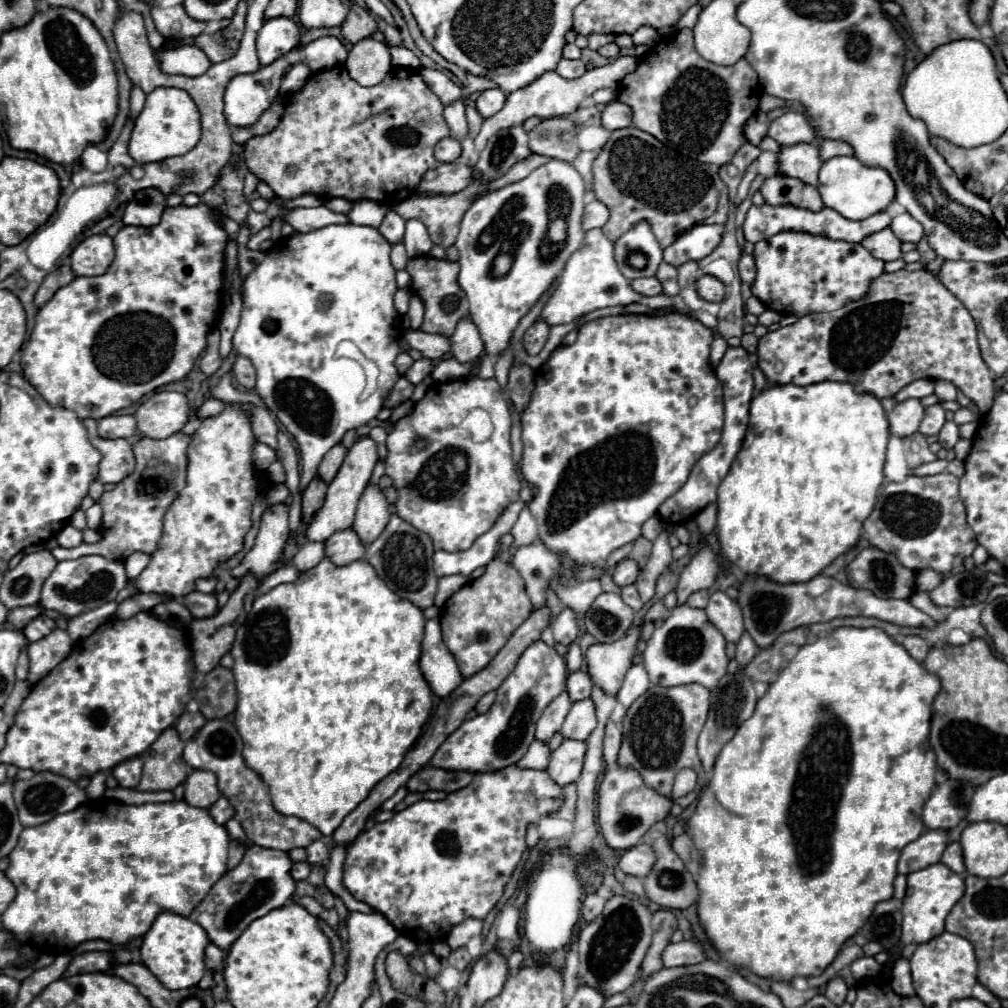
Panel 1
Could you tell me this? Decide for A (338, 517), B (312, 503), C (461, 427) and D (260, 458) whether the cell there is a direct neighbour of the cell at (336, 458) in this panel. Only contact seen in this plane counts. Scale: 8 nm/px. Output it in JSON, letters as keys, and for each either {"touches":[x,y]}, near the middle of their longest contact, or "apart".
{"A":{"touches":[339,466]},"B":{"touches":[322,478]},"C":"apart","D":"apart"}

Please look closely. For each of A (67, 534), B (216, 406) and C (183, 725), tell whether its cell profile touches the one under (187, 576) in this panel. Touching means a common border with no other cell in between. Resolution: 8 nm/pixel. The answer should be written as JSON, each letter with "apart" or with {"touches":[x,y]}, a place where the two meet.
{"A":"apart","B":{"touches":[216,414]},"C":"apart"}

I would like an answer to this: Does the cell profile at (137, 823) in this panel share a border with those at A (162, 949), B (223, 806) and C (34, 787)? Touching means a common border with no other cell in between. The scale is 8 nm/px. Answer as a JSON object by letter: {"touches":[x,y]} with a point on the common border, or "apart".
{"A":{"touches":[158,915]},"B":{"touches":[213,818]},"C":{"touches":[57,814]}}

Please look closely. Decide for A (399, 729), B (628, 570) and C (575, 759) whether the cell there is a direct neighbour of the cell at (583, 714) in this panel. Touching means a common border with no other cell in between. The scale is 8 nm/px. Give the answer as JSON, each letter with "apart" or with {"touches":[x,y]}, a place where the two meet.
{"A":"apart","B":"apart","C":{"touches":[574,739]}}

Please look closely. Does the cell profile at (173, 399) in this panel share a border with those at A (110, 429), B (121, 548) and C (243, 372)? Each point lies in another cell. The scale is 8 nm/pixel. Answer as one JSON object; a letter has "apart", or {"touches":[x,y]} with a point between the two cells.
{"A":{"touches":[136,424]},"B":{"touches":[159,438]},"C":"apart"}

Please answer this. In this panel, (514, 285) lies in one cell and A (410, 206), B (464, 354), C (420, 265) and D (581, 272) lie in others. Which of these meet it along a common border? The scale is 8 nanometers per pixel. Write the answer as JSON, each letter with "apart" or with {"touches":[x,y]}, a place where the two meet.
{"A":{"touches":[462,218]},"B":{"touches":[478,331]},"C":{"touches":[462,288]},"D":{"touches":[569,257]}}

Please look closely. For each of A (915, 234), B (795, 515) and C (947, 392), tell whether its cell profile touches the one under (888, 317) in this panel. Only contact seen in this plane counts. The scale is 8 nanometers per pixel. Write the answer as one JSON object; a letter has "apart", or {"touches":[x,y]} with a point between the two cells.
{"A":"apart","B":{"touches":[829,380]},"C":{"touches":[949,382]}}

